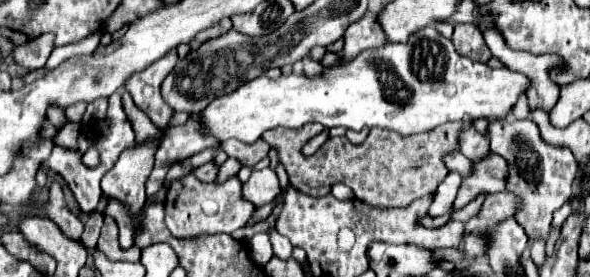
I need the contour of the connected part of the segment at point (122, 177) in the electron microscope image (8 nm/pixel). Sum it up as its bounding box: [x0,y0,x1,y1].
[101,131,163,229]

